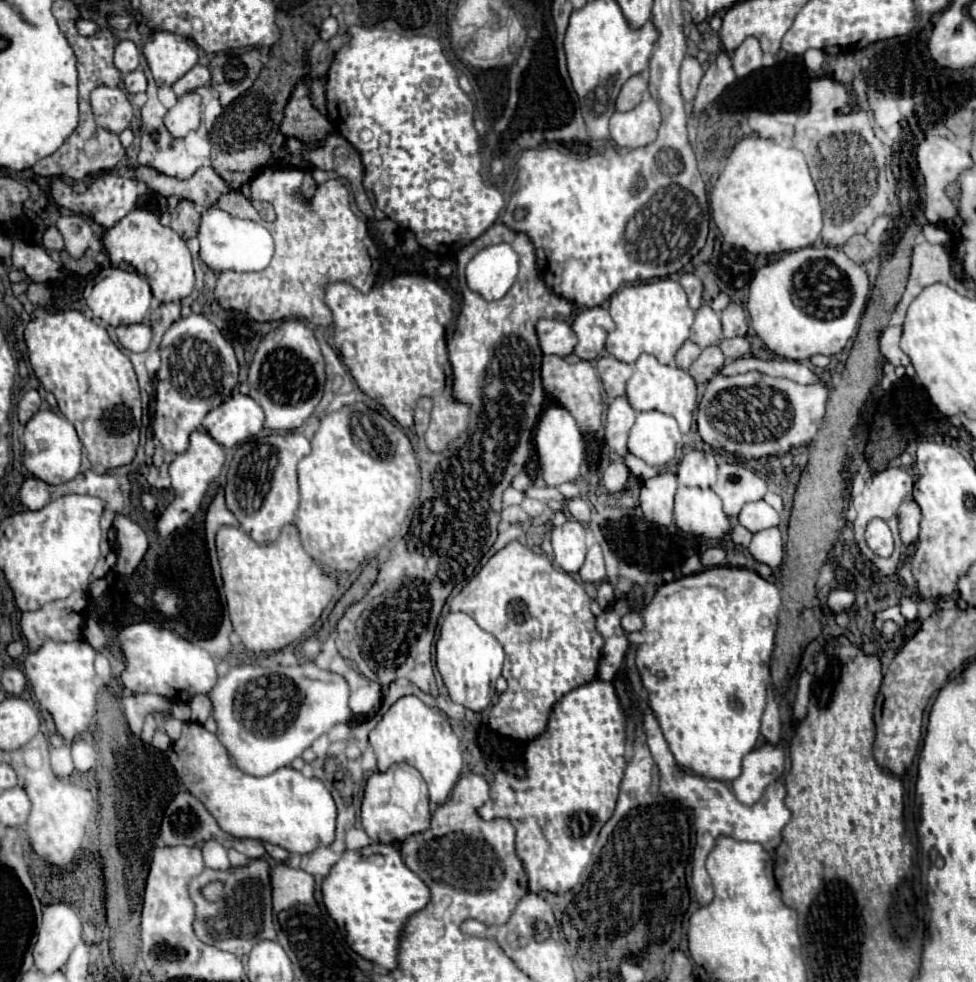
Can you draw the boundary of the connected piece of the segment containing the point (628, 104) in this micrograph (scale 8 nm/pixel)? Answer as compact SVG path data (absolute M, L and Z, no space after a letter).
M640 75L630 77L622 85L622 91L620 91L618 99L616 99L616 111L630 111L630 109L634 109L642 101L646 89L648 89L648 83Z

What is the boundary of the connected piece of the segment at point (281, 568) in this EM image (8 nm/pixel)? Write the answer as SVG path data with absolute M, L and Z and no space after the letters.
M286 525L280 537L268 545L258 545L240 527L222 527L216 535L216 549L226 585L230 621L248 651L280 651L300 641L336 593L336 583L304 551L294 525Z

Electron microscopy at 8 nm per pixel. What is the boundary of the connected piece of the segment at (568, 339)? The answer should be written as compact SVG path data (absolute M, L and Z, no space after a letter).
M542 319L536 325L538 339L542 353L546 355L558 355L558 357L568 357L574 351L576 337L572 327L566 321L552 321L552 319Z

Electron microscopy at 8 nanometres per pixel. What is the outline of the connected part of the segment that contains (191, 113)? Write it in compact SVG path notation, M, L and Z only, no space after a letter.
M186 93L178 97L178 103L168 109L164 117L166 129L174 137L184 137L188 131L198 129L200 125L200 95L198 93Z

